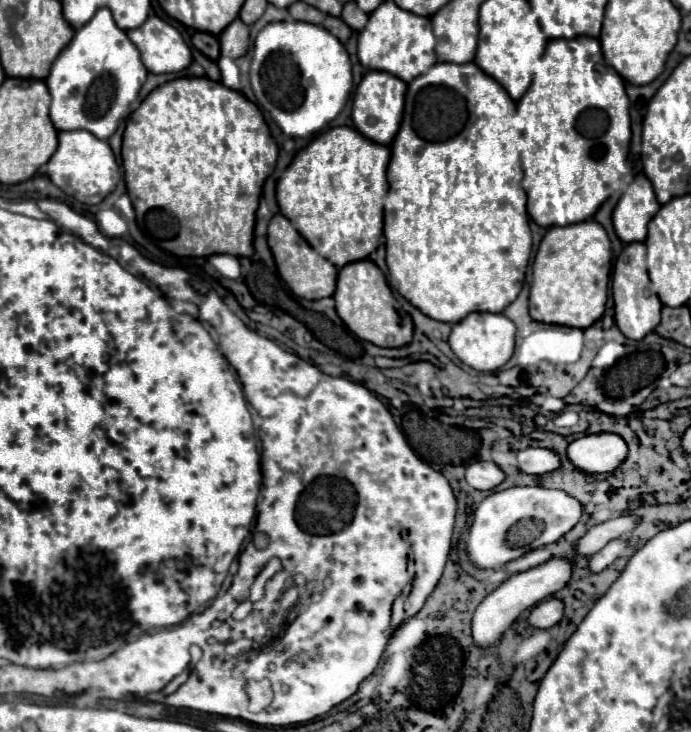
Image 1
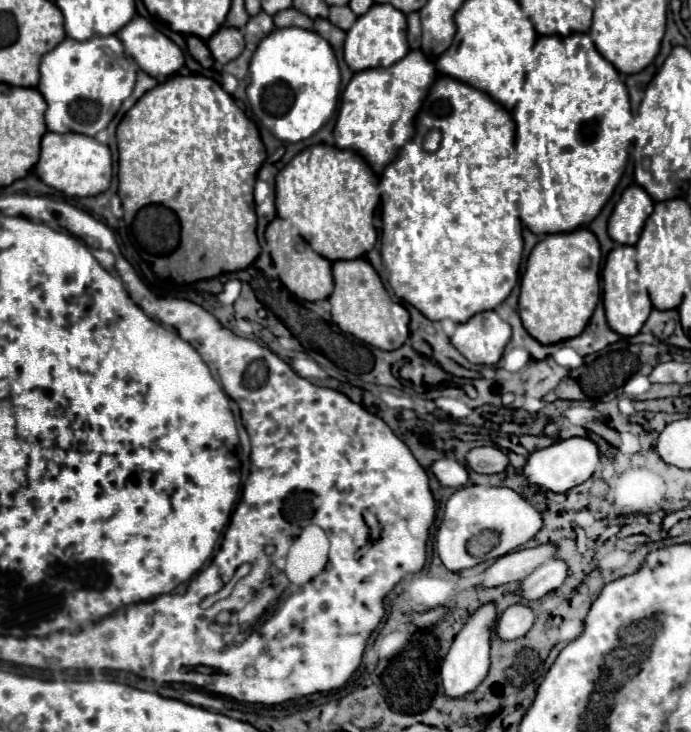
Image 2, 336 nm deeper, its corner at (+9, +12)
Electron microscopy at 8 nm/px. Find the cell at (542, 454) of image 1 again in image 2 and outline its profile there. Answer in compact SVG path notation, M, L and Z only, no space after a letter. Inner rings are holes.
M482 446L482 448L472 448L466 454L466 464L470 470L480 474L496 474L508 466L508 456L498 448Z

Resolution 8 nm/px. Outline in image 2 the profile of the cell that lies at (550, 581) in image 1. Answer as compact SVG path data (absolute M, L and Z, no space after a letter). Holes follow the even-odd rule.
M486 604L486 606L478 608L468 618L462 632L456 634L456 638L442 662L442 670L440 670L444 694L448 698L462 698L462 696L474 692L480 686L480 682L486 678L486 674L490 670L490 636L492 636L494 624L496 624L496 608L494 608L494 604Z

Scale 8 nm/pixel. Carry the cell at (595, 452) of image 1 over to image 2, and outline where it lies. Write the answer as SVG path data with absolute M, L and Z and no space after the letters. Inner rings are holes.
M570 438L570 440L558 440L548 448L536 450L528 456L522 476L528 480L530 486L538 486L544 492L568 492L570 488L586 482L598 468L600 456L598 448L588 438Z

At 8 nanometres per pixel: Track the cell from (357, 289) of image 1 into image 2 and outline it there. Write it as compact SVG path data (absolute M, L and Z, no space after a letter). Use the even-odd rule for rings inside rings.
M356 258L356 260L340 260L332 264L332 274L334 274L334 292L330 294L330 304L332 304L332 320L334 324L346 332L356 336L358 340L376 346L380 350L396 350L400 348L402 336L398 334L394 322L392 322L392 300L376 274L376 270L370 266L368 260Z

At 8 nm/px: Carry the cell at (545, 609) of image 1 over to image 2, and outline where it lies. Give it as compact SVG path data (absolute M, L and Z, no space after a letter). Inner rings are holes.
M514 604L514 606L506 608L506 610L498 616L494 632L496 632L496 636L498 636L500 640L504 640L504 642L508 642L508 640L518 640L518 638L522 638L522 636L532 628L534 620L536 620L536 614L534 614L528 606L524 606L524 604Z

